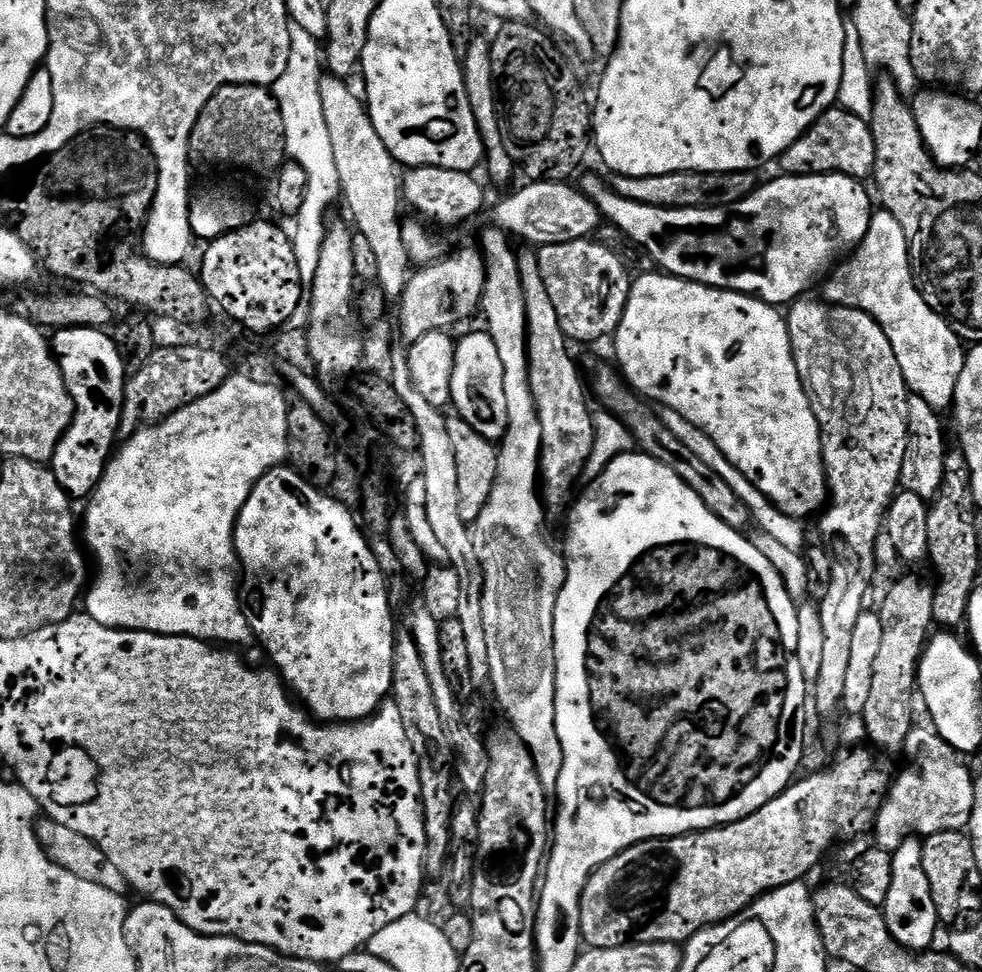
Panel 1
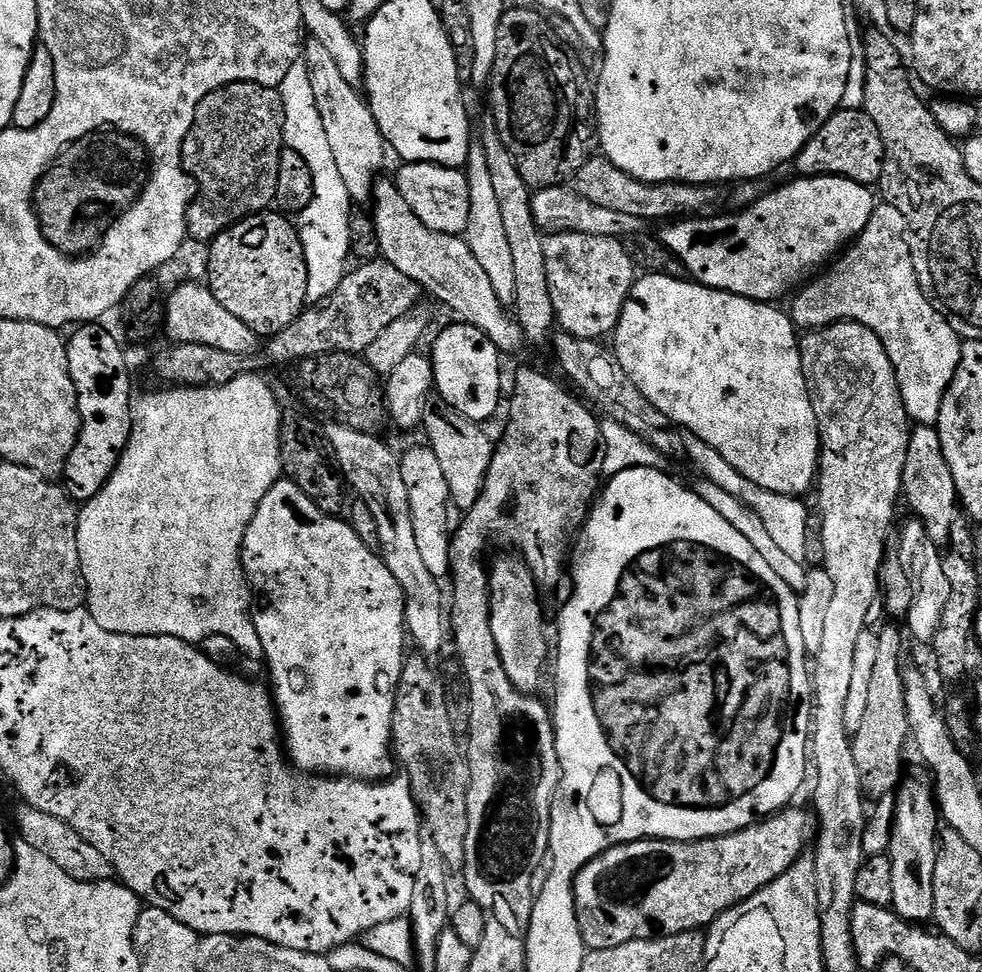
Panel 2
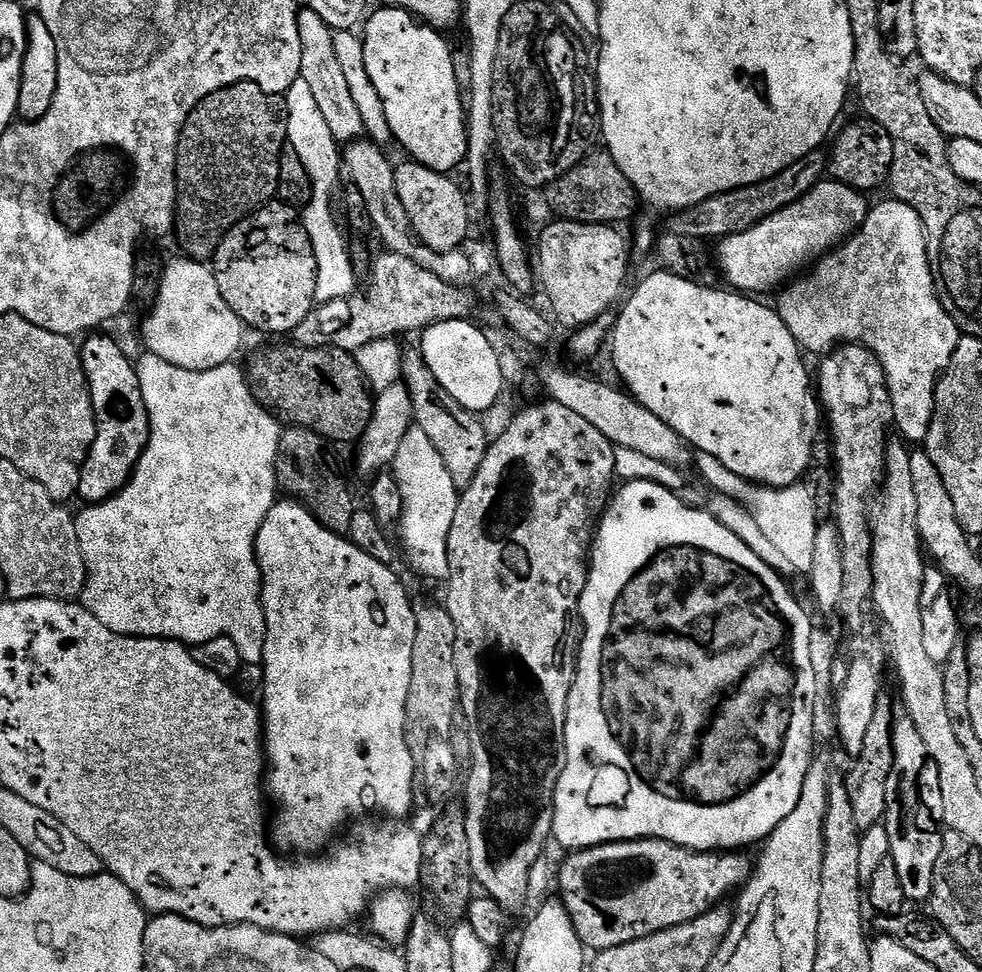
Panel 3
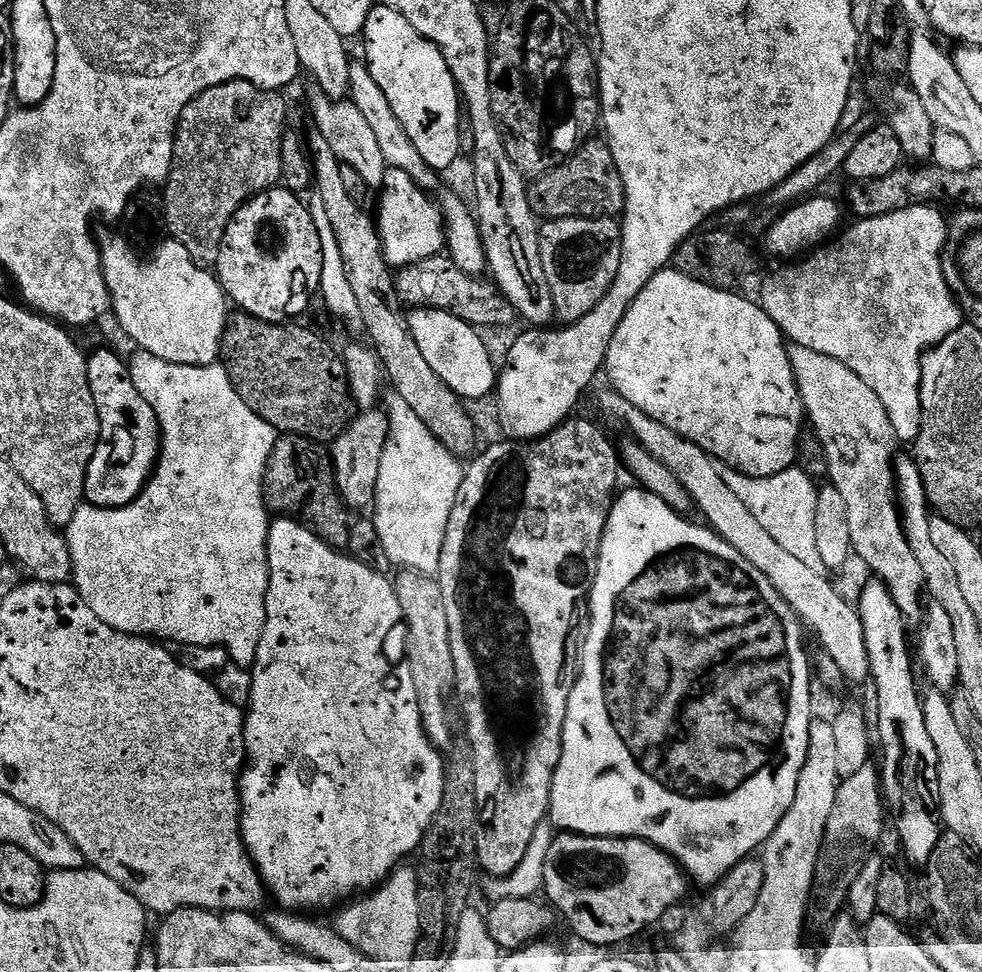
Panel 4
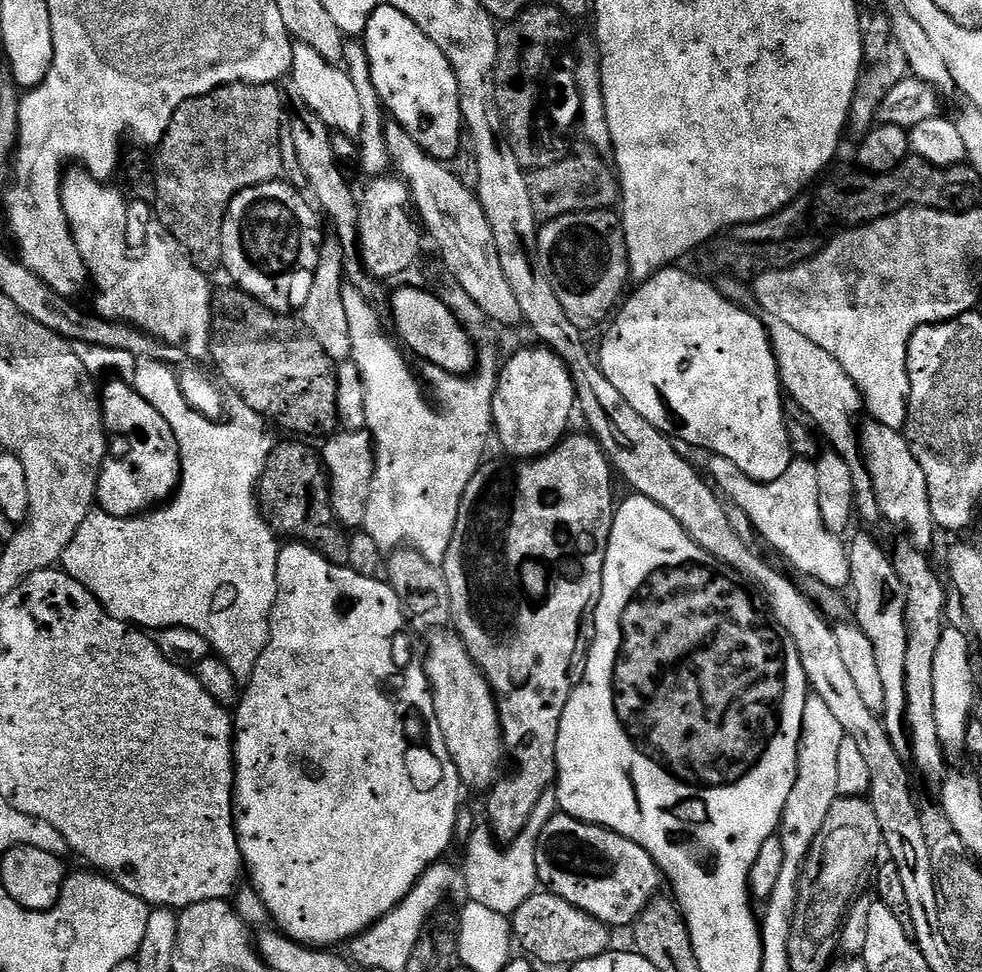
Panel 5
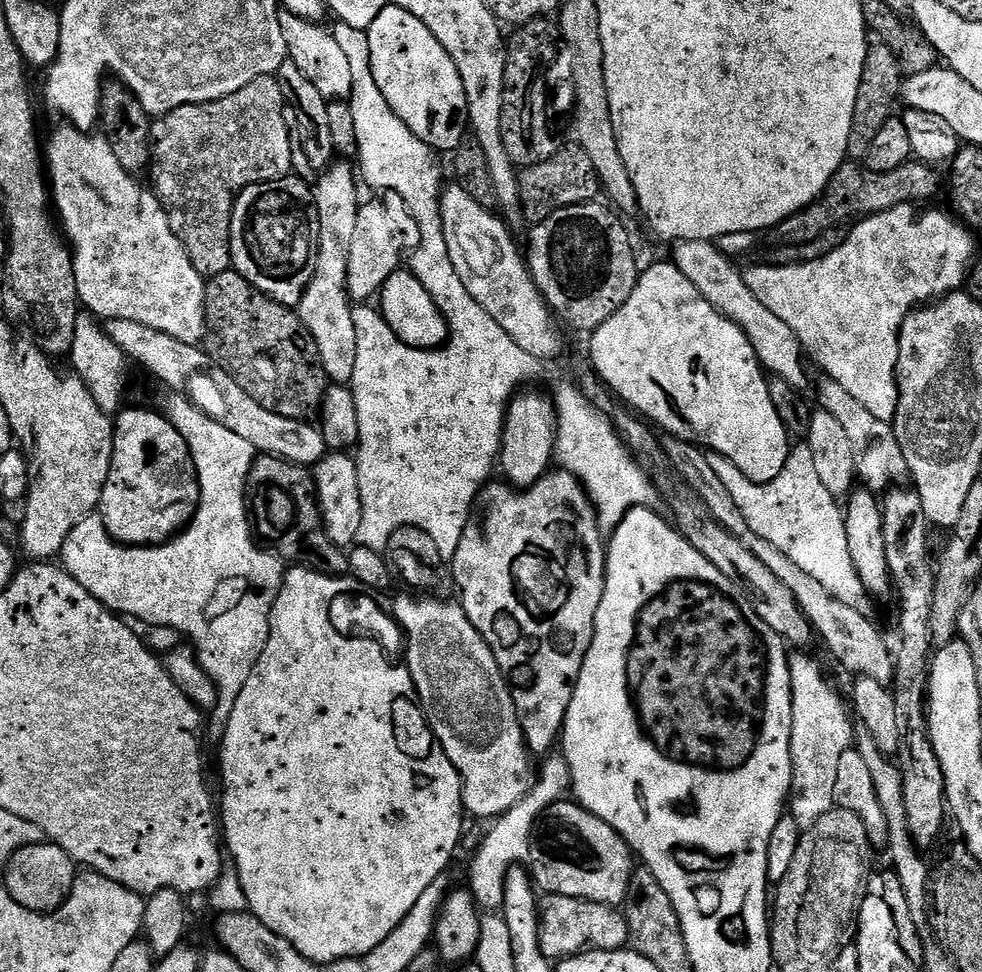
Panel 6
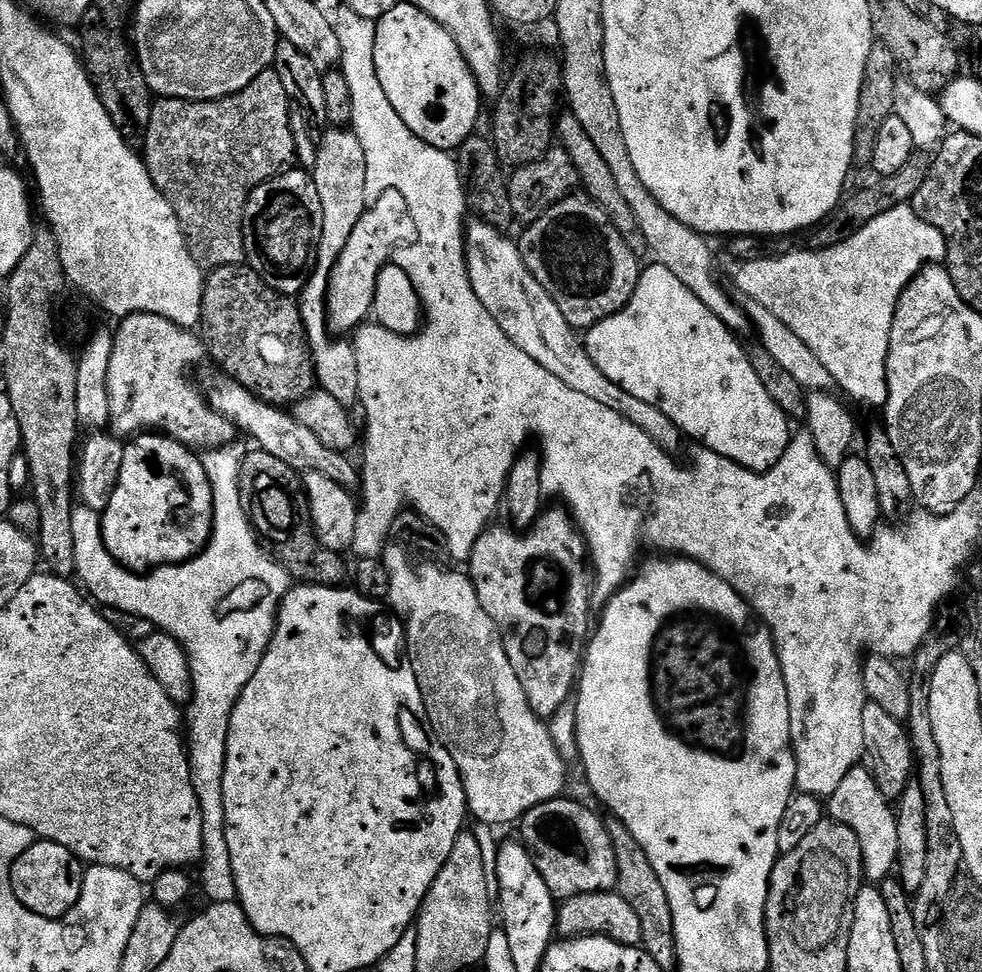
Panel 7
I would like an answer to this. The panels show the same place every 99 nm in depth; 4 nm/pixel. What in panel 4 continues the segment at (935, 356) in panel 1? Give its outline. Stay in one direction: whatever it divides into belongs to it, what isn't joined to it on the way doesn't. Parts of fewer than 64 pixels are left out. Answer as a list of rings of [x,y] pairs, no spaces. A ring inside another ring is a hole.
[[[919,204],[878,218],[857,219],[841,240],[833,239],[827,246],[813,251],[809,260],[801,259],[796,262],[801,264],[774,273],[759,296],[764,313],[791,343],[838,358],[838,362],[850,366],[882,398],[882,406],[886,406],[886,414],[890,414],[900,442],[914,442],[922,426],[920,383],[924,353],[954,334],[966,320],[944,277],[944,246],[948,243],[950,224],[938,209]]]

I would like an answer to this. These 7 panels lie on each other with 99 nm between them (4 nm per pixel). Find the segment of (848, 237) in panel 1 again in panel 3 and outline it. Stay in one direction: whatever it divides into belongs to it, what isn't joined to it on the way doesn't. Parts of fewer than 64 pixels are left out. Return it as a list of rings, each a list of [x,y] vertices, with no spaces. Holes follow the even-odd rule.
[[[822,179],[804,197],[792,205],[778,210],[777,213],[770,214],[765,220],[751,226],[748,230],[721,239],[715,245],[717,248],[716,256],[714,255],[719,275],[723,279],[725,276],[732,283],[729,285],[741,294],[760,294],[756,292],[768,292],[771,288],[777,287],[776,289],[779,289],[781,286],[787,285],[797,273],[807,269],[820,257],[828,255],[829,252],[843,244],[853,232],[857,232],[864,225],[870,211],[868,199],[869,197],[865,193],[859,192],[857,188],[846,186],[840,180]]]

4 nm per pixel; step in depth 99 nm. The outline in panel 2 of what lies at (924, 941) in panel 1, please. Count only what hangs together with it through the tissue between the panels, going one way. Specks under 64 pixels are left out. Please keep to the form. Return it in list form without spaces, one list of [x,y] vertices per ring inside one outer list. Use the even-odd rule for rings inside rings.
[[[927,775],[912,776],[896,789],[896,813],[892,819],[892,843],[888,845],[887,855],[892,857],[894,866],[894,898],[892,908],[909,922],[928,922],[934,910],[934,862],[938,847],[938,833],[942,828],[942,817],[936,802],[934,784]]]

